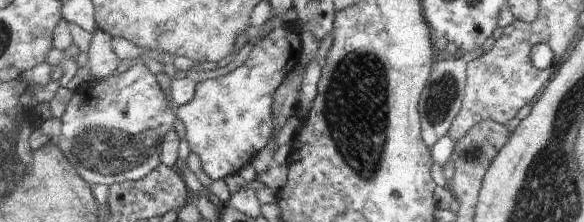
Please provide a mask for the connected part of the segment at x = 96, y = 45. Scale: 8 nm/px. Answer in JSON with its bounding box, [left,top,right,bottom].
[86,29,121,78]

